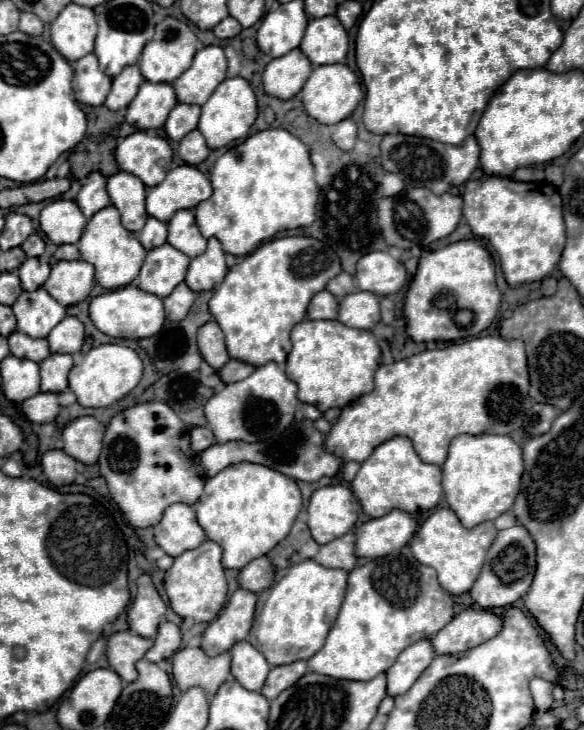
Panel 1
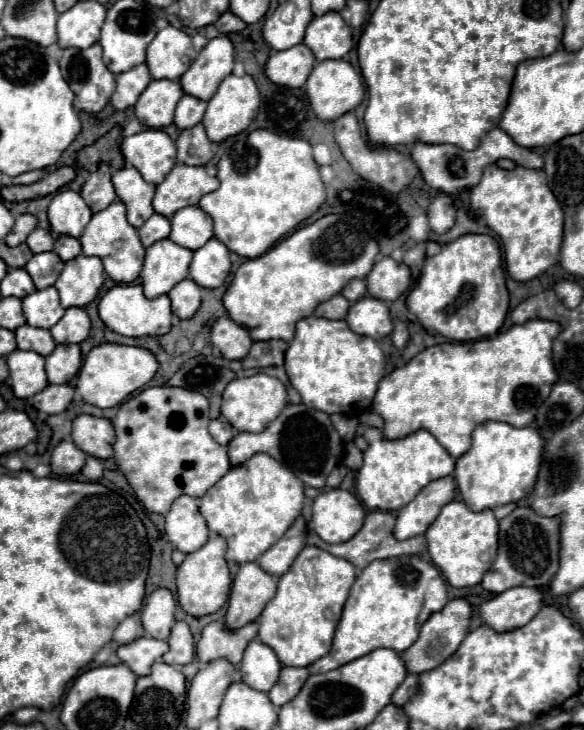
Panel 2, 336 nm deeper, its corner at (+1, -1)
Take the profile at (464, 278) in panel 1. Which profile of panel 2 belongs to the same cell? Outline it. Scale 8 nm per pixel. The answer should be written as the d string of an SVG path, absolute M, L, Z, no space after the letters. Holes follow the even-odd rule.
M462 235L446 243L438 255L426 259L420 281L408 293L406 305L426 331L436 331L448 339L476 341L496 335L510 307L498 241L490 235Z

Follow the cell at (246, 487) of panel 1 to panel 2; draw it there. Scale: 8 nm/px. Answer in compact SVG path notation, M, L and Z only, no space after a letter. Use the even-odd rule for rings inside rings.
M256 453L244 465L232 467L198 503L208 529L226 539L226 559L242 565L256 561L288 531L302 511L304 483L268 453Z

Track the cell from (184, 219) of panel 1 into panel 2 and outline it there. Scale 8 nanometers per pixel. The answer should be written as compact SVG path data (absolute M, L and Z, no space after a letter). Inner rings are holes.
M198 205L180 209L180 213L172 215L172 233L170 239L186 249L200 249L214 233L212 233L212 217L204 213Z

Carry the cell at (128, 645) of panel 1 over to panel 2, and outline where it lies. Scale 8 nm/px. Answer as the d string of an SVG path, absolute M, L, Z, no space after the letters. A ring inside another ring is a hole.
M140 637L128 645L118 649L118 657L136 673L148 675L154 661L158 661L168 651L166 641L158 641L154 637Z

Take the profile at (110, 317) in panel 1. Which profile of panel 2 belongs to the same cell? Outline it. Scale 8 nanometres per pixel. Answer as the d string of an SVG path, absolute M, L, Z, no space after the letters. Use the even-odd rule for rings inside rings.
M116 285L112 287L98 303L100 319L104 325L126 337L142 337L142 335L164 335L172 327L172 309L166 295L156 299L146 299L142 293L142 285Z

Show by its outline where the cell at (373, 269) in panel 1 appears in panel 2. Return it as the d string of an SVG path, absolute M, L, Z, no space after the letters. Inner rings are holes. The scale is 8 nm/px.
M380 257L366 277L366 287L380 301L396 301L410 287L410 267L392 257Z

